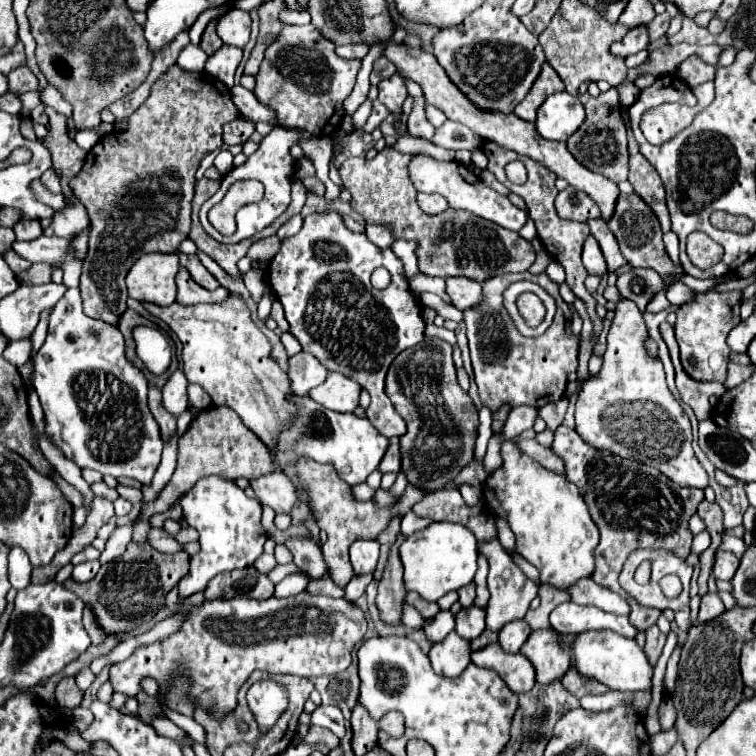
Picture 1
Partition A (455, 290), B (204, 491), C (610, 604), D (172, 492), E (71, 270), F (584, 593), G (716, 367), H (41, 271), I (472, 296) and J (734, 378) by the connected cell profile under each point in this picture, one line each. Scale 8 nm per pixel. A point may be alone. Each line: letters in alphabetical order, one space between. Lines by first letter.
A I
B
C F
D
E
G
H
J

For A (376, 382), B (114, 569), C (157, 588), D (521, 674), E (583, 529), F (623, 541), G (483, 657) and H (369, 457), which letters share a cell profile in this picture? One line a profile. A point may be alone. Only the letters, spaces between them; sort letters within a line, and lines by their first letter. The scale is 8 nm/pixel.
A
B C
D G
E
F
H

